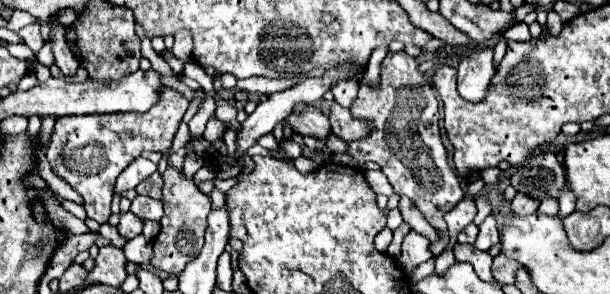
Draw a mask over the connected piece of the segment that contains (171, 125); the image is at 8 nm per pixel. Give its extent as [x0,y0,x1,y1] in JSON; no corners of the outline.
[47,86,189,224]

